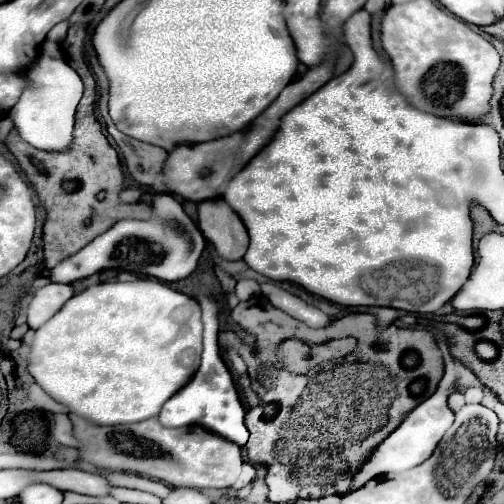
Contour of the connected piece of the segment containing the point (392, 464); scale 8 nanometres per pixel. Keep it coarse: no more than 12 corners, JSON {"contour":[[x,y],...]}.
{"contour":[[458,362],[436,392],[380,442],[350,490],[404,472],[432,456],[454,414],[446,400]]}

